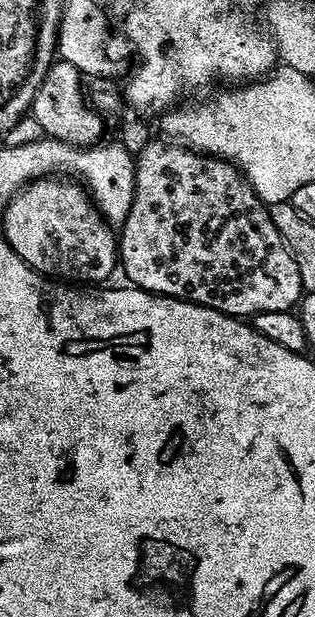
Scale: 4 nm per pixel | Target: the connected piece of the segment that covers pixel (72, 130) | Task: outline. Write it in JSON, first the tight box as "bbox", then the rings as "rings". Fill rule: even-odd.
{"bbox":[29,61,103,147],"rings":[[[55,61],[50,66],[30,106],[29,114],[34,115],[43,136],[60,139],[74,147],[93,147],[103,138],[103,116],[90,106],[83,76],[70,63]]]}

